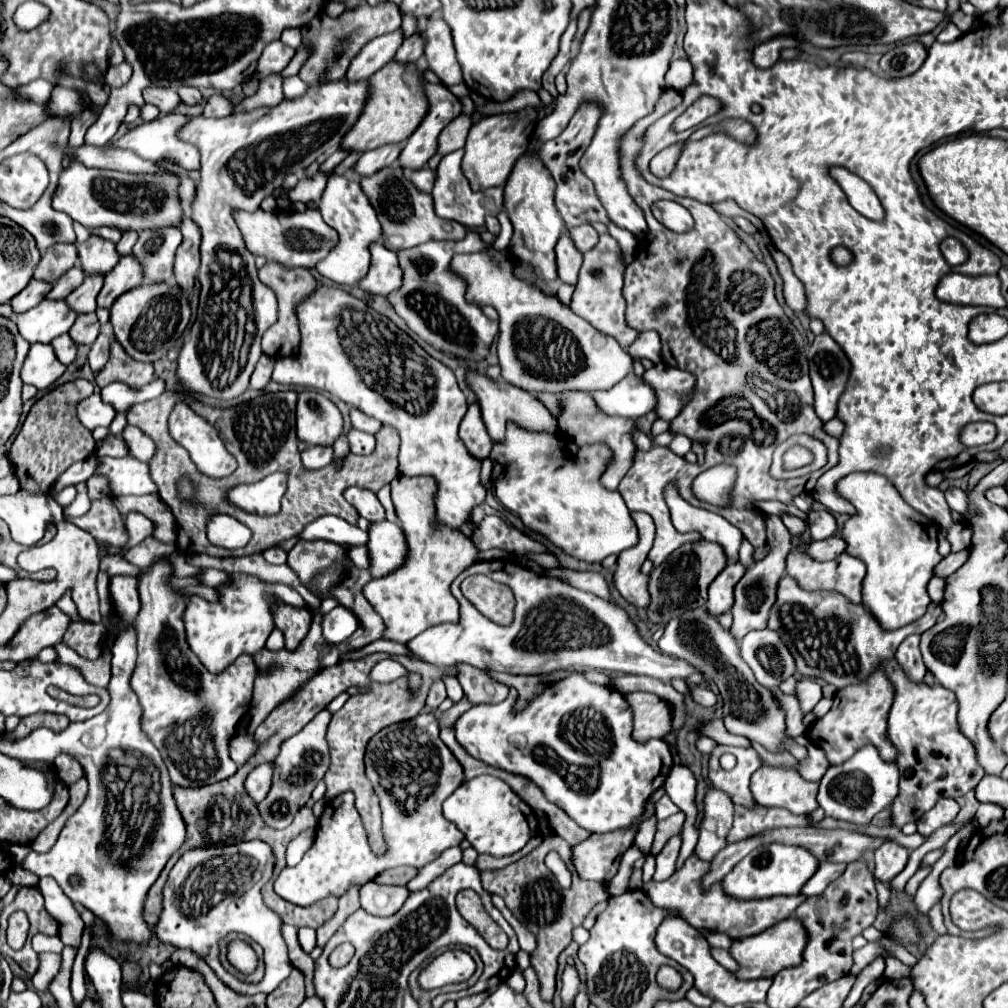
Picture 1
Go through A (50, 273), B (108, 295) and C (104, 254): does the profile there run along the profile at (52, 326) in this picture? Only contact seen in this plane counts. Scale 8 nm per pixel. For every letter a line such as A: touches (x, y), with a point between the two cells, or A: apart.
A: apart
B: apart
C: apart

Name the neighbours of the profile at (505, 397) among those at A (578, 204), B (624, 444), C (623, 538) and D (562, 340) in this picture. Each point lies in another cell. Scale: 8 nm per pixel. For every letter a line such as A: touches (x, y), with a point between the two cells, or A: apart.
A: apart
B: touches (558, 426)
C: touches (526, 430)
D: touches (517, 386)

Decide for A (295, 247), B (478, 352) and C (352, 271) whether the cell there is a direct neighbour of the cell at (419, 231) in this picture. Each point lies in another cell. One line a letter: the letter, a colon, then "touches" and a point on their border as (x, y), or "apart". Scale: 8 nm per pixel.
A: apart
B: touches (423, 243)
C: touches (371, 205)

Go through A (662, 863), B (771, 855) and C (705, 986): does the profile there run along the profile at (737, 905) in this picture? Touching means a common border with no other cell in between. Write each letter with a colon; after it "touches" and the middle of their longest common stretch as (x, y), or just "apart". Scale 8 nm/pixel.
A: touches (664, 879)
B: touches (755, 898)
C: touches (690, 923)

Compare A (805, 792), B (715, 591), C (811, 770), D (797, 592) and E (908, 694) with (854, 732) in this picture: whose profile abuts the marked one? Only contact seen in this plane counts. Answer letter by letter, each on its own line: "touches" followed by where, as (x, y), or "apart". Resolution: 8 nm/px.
A: apart
B: apart
C: touches (823, 751)
D: touches (860, 681)
E: touches (889, 712)

